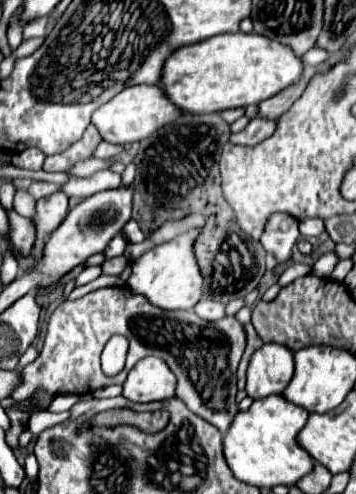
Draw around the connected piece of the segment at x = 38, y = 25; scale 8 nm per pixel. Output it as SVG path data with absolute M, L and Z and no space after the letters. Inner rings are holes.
M40 17L40 19L32 19L24 25L24 39L30 37L42 37L46 33L46 25L48 25L48 17Z

